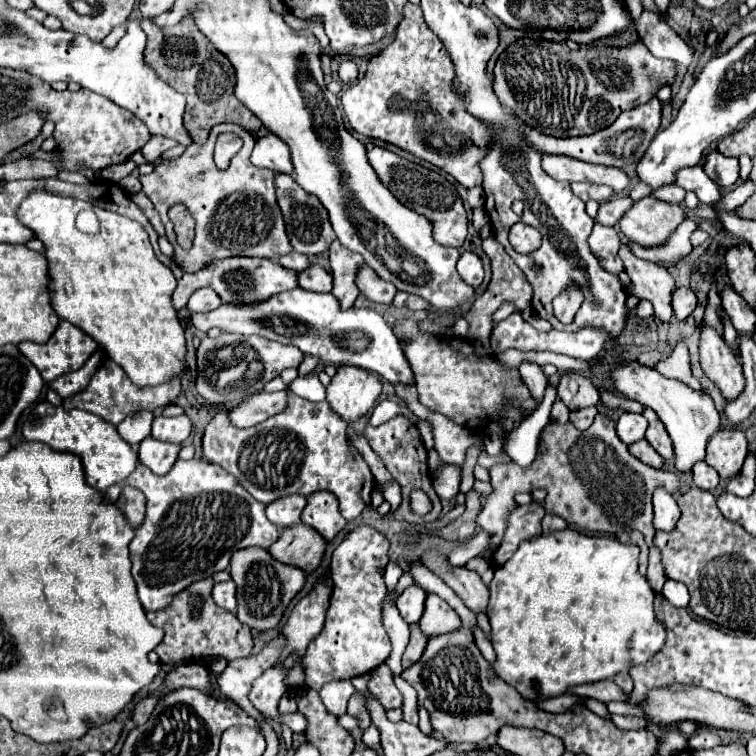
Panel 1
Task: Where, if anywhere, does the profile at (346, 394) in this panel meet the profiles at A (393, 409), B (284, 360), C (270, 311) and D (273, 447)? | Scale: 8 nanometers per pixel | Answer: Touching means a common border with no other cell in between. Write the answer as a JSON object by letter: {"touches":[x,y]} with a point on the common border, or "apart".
{"A":{"touches":[374,407]},"B":"apart","C":{"touches":[362,368]},"D":{"touches":[335,412]}}

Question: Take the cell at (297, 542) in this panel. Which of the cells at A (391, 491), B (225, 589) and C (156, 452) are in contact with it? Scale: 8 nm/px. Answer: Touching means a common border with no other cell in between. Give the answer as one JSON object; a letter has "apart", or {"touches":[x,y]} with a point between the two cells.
{"A":"apart","B":"apart","C":"apart"}

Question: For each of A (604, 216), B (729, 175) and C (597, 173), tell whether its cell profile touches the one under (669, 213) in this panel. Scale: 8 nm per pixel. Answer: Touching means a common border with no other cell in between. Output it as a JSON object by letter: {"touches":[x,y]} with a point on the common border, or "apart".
{"A":{"touches":[626,212]},"B":"apart","C":"apart"}

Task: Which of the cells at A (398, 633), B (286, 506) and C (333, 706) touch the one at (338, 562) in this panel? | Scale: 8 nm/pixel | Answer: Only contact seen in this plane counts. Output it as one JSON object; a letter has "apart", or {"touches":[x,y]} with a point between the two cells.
{"A":{"touches":[385,628]},"B":"apart","C":{"touches":[334,680]}}

